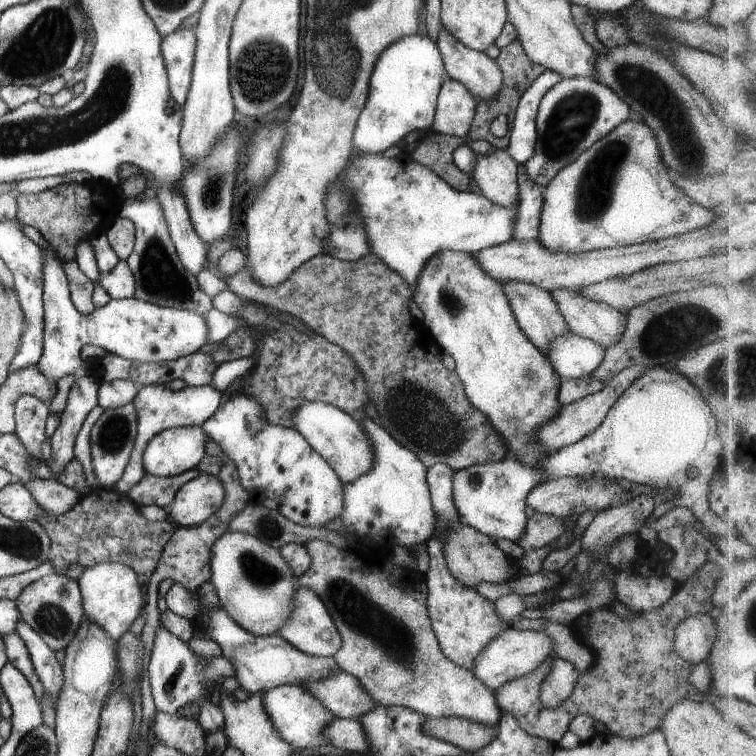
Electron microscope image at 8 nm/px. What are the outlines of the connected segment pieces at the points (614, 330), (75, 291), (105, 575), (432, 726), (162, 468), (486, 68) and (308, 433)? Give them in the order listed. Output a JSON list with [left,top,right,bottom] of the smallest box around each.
[[548,288,625,348],[59,260,95,315],[77,562,146,643],[422,717,496,751],[141,425,205,476],[435,24,503,100],[291,402,371,483]]

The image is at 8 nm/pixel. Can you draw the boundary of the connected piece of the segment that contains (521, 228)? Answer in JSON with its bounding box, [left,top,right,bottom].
[511,164,543,240]

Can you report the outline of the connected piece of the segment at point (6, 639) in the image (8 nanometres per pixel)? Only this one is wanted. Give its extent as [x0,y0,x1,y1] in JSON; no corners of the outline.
[2,632,43,709]

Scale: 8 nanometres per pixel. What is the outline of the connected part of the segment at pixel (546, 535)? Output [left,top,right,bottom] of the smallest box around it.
[517,513,565,551]

